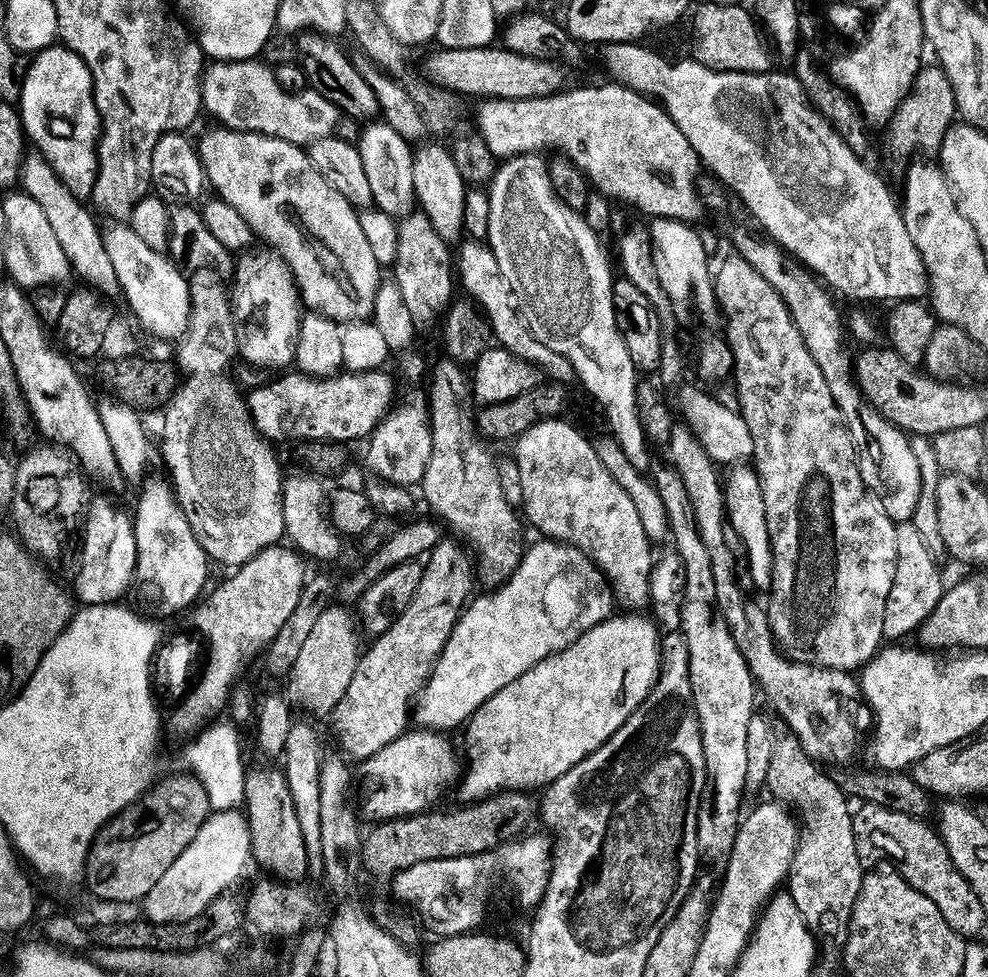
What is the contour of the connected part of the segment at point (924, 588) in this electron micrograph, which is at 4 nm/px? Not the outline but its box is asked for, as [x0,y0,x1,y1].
[884,522,946,636]

